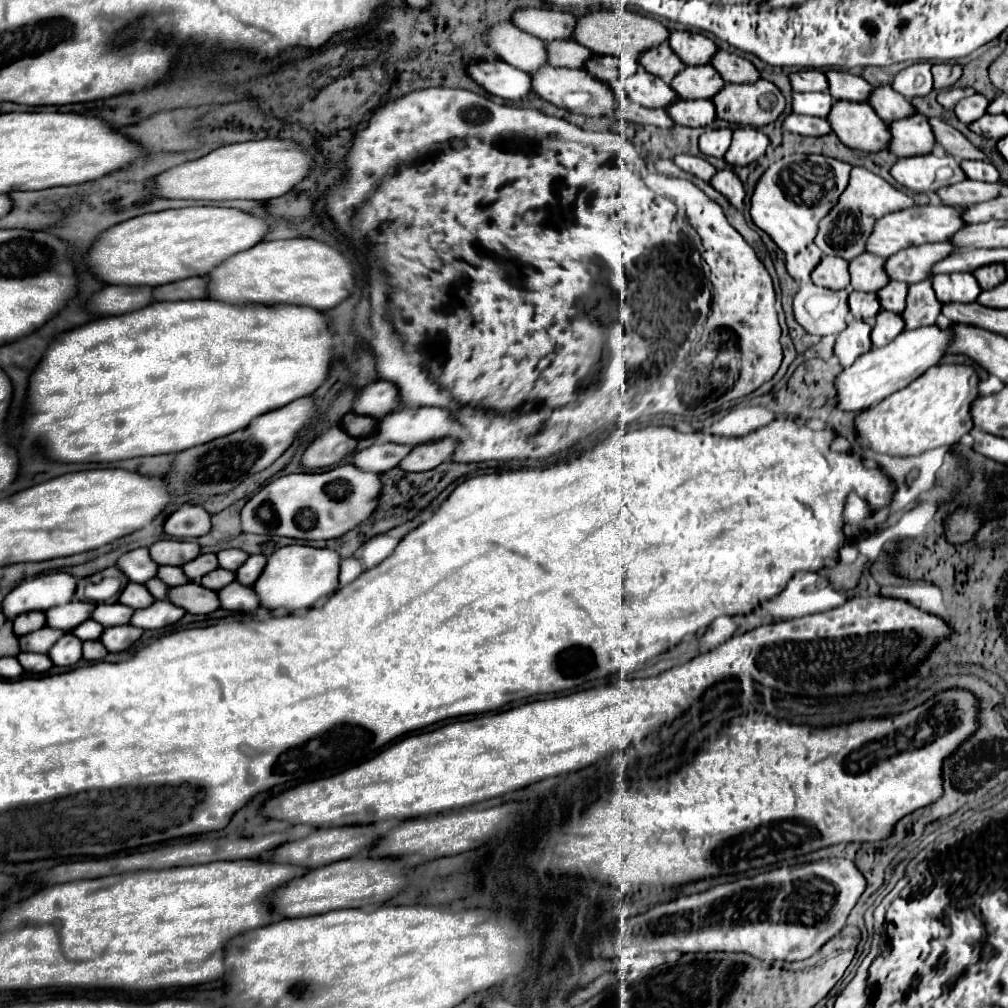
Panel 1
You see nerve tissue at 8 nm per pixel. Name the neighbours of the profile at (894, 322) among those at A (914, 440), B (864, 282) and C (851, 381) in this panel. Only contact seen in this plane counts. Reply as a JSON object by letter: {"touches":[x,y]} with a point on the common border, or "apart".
{"A":"apart","B":"apart","C":{"touches":[887,343]}}

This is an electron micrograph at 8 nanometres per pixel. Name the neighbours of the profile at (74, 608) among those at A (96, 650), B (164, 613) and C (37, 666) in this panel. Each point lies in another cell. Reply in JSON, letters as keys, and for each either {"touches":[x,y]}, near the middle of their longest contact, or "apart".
{"A":"apart","B":"apart","C":"apart"}

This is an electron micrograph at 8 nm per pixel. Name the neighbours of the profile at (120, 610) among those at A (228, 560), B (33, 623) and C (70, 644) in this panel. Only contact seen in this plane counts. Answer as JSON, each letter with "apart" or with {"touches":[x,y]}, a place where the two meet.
{"A":"apart","B":"apart","C":"apart"}

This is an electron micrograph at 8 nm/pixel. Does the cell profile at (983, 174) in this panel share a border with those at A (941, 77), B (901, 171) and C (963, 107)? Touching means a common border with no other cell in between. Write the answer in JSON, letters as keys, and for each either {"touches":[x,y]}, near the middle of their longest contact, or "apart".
{"A":"apart","B":{"touches":[963,172]},"C":"apart"}

